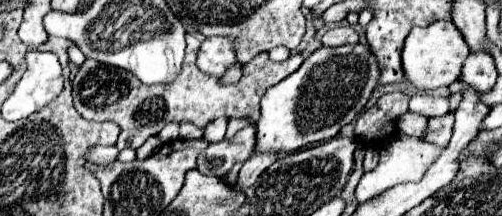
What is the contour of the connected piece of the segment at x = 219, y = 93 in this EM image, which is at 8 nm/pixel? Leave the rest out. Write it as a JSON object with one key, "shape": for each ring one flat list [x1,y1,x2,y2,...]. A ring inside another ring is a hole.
{"shape":[[188,34,186,36,186,58,182,64,180,74,166,84,148,86,142,84,134,74,128,74,126,70,120,70,116,66,106,66,96,60,86,60,72,86,74,106,78,114,86,120,96,122,116,122,122,128,122,134,116,142,116,148,140,148,150,136,156,136,168,122,182,122,188,120,200,128,206,128,208,122,212,122,218,116,226,118,252,118,258,120,260,114,260,98,266,94,266,90,292,72,298,70,298,66,304,62,302,54,294,54,288,60,276,64,268,58,268,54,256,56,252,62,242,66,242,78,236,84,222,84,220,78,206,76,196,66,196,52,200,48,200,42],[96,102,112,102,106,106,96,106]]}

